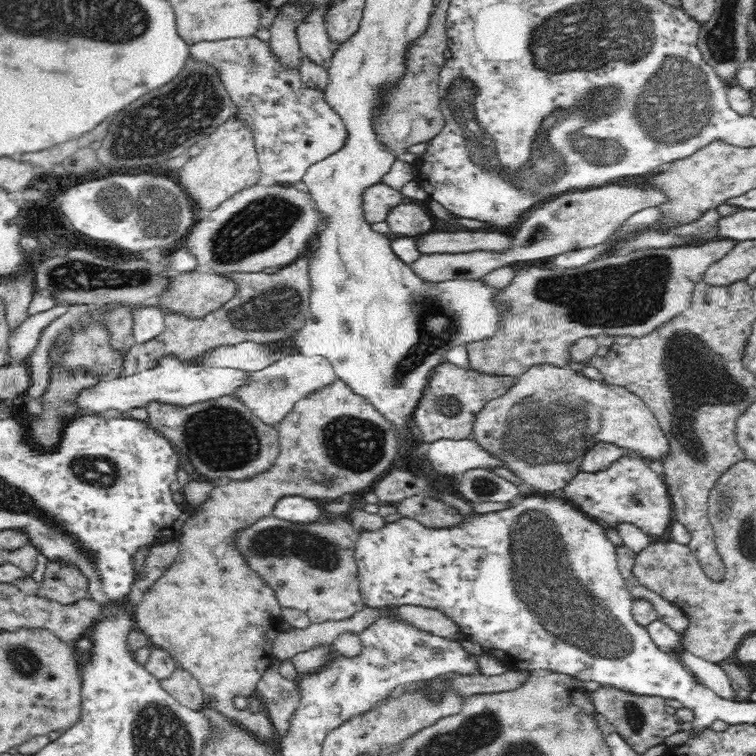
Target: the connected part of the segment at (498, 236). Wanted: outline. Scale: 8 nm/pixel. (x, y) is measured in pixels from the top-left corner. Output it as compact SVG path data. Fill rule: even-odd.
M470 230L443 232L436 231L415 239L416 250L421 255L458 254L475 250L502 250L511 244L509 236L498 231Z

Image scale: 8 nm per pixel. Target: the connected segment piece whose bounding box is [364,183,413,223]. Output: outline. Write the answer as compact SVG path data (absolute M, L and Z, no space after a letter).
M378 183L372 188L368 188L364 194L364 209L366 217L370 222L382 222L387 220L392 208L400 206L406 202L413 202L408 199L400 189L392 188L392 185Z

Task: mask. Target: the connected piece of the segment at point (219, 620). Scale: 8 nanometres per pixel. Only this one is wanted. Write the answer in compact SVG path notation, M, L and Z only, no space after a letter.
M337 380L332 387L323 388L314 395L300 400L286 420L277 428L280 455L270 472L252 480L232 480L222 486L214 486L208 496L195 505L193 514L184 521L174 562L164 576L146 592L136 609L138 628L150 637L154 646L164 649L198 684L207 706L224 711L235 718L262 740L272 741L273 724L265 710L252 712L249 708L238 710L229 701L232 695L254 695L264 672L273 661L272 646L280 633L282 607L276 591L252 569L238 545L238 536L263 518L273 515L273 506L283 496L303 496L307 499L347 498L356 491L370 486L382 476L398 452L398 426L382 416L363 396L352 392L346 384Z

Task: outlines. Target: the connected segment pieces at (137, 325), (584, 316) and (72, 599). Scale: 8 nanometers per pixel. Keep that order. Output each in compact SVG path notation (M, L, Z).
M159 304L134 307L131 312L132 342L146 342L164 331L165 310Z
M710 239L705 242L680 246L680 248L644 249L626 255L610 256L606 260L590 261L578 268L566 270L530 267L520 270L512 284L500 289L500 299L512 299L515 310L505 317L501 330L494 339L484 340L468 346L470 363L482 374L496 374L502 378L515 378L526 372L530 366L553 364L560 368L567 366L568 348L578 340L603 336L634 336L640 338L656 327L680 316L690 306L693 286L701 280L704 269L740 242L734 239Z
M47 564L40 584L41 595L62 606L76 604L87 598L86 581L80 573L67 566Z

